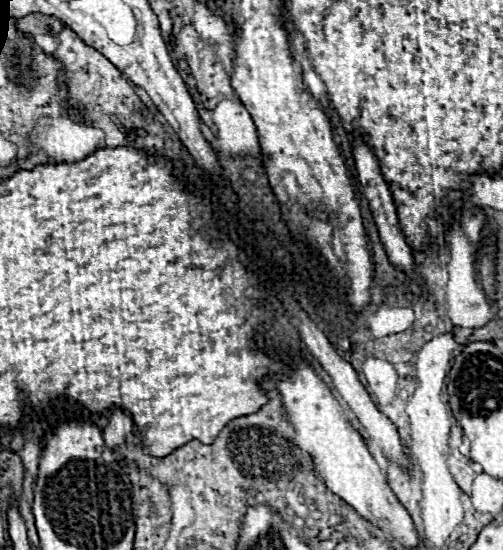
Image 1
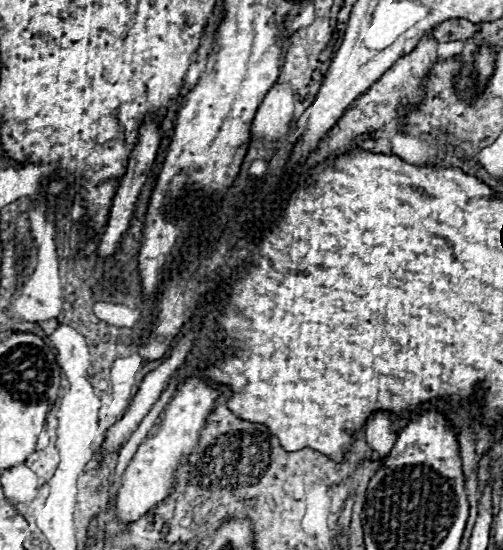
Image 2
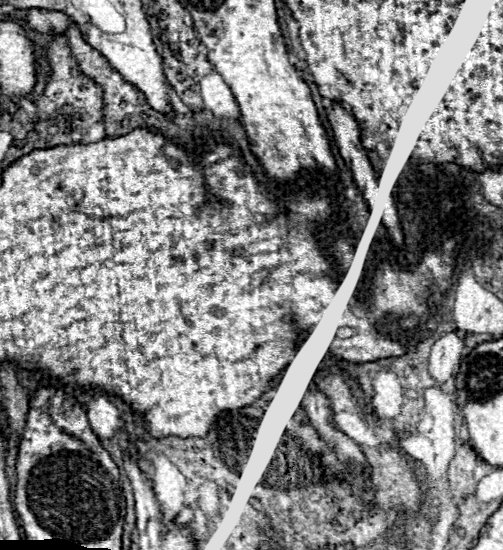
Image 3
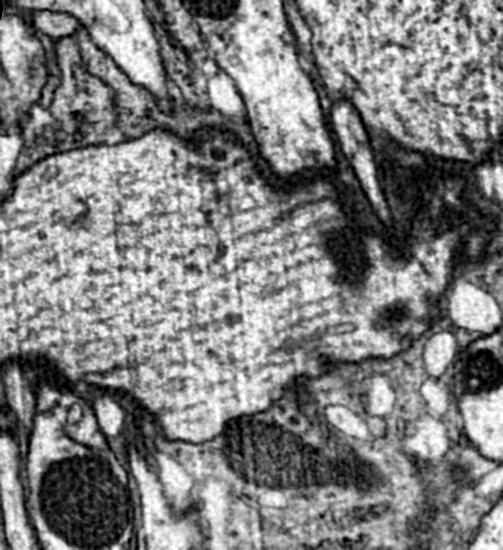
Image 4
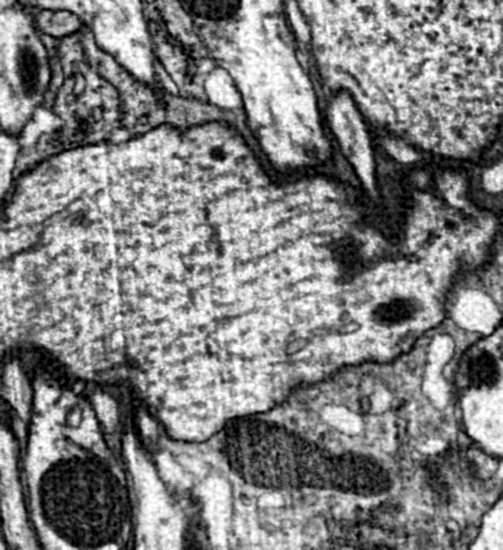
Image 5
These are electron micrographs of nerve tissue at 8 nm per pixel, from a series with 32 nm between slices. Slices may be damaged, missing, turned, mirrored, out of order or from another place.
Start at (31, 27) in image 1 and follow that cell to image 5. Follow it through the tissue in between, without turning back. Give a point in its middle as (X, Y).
(55, 24)

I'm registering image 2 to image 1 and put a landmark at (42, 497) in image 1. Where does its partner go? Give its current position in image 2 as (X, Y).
(455, 504)

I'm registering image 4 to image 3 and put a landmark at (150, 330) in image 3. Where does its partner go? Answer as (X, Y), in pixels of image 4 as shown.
(165, 338)

